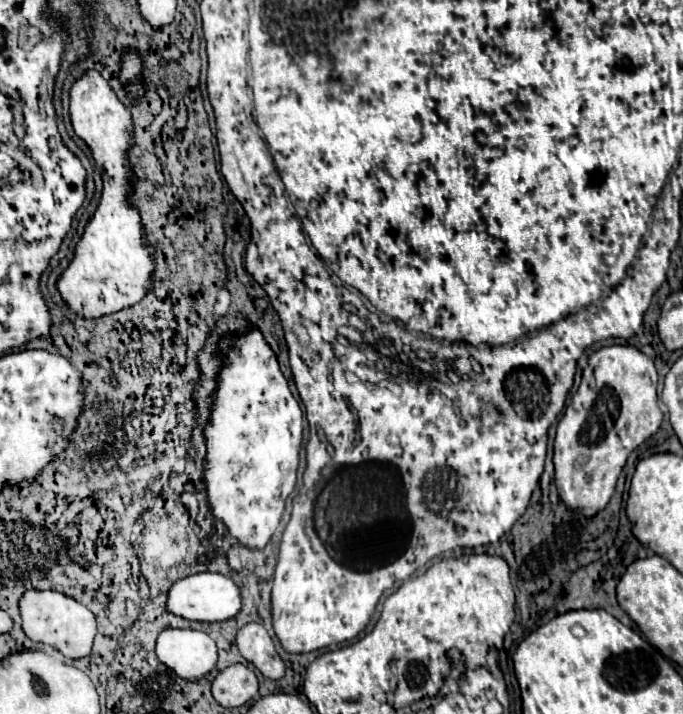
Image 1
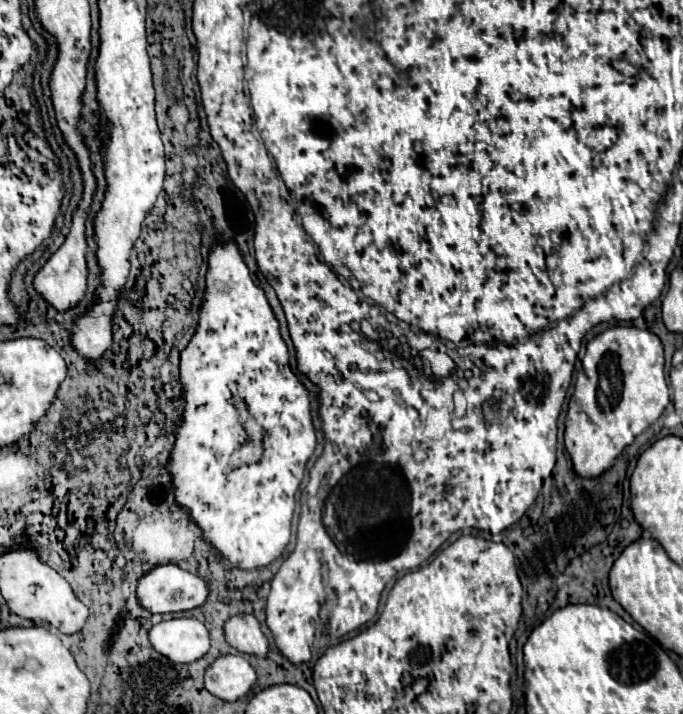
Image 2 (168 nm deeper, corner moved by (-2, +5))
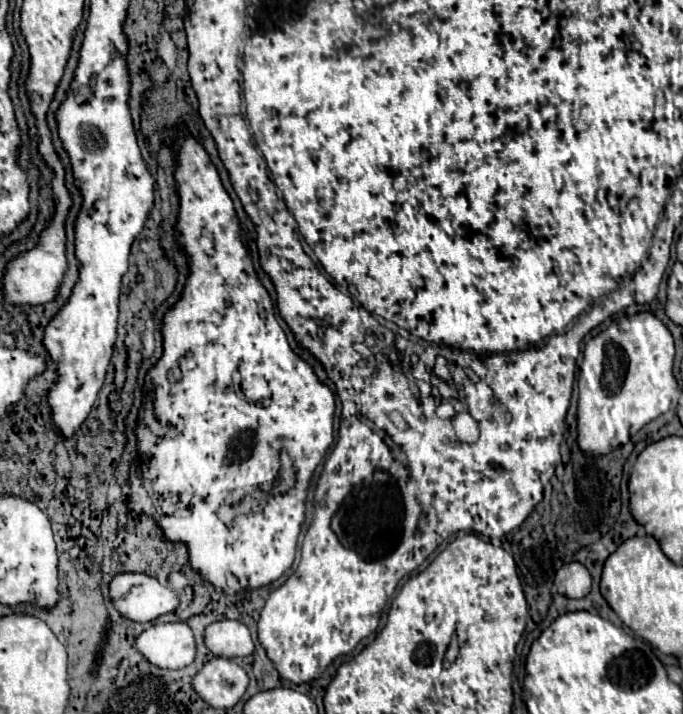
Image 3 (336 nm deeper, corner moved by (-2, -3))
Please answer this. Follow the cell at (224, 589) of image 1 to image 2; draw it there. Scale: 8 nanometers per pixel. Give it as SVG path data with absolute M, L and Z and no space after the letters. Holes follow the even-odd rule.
M162 564L154 566L148 570L136 586L136 596L138 602L144 610L150 614L166 614L166 612L182 612L182 610L192 610L196 606L202 606L208 598L208 584L204 578L194 576L190 572L182 572L176 564Z

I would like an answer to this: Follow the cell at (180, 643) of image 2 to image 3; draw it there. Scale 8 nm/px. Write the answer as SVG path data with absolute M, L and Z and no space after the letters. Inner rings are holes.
M186 622L152 624L138 636L136 646L158 668L178 670L190 666L196 658L196 640Z

